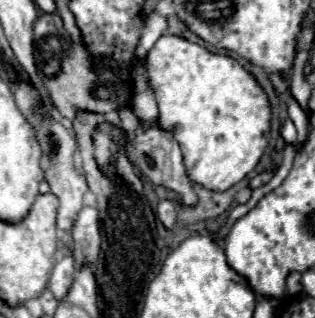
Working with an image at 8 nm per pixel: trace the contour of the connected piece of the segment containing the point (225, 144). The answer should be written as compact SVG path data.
M162 35L146 55L150 85L158 101L158 123L178 141L190 179L212 191L226 191L240 183L260 161L272 121L272 109L264 87L234 57L210 53L206 47L190 43L180 35Z

